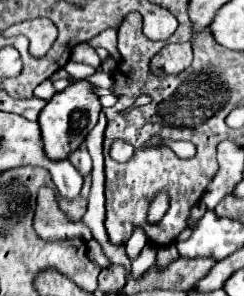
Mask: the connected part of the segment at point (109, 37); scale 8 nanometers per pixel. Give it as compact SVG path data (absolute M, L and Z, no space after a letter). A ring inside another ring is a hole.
M108 28L108 30L100 32L98 36L94 36L88 44L94 46L94 48L102 46L102 48L106 48L110 52L110 56L118 58L120 54L118 54L118 48L116 48L116 32L118 32L118 28Z

